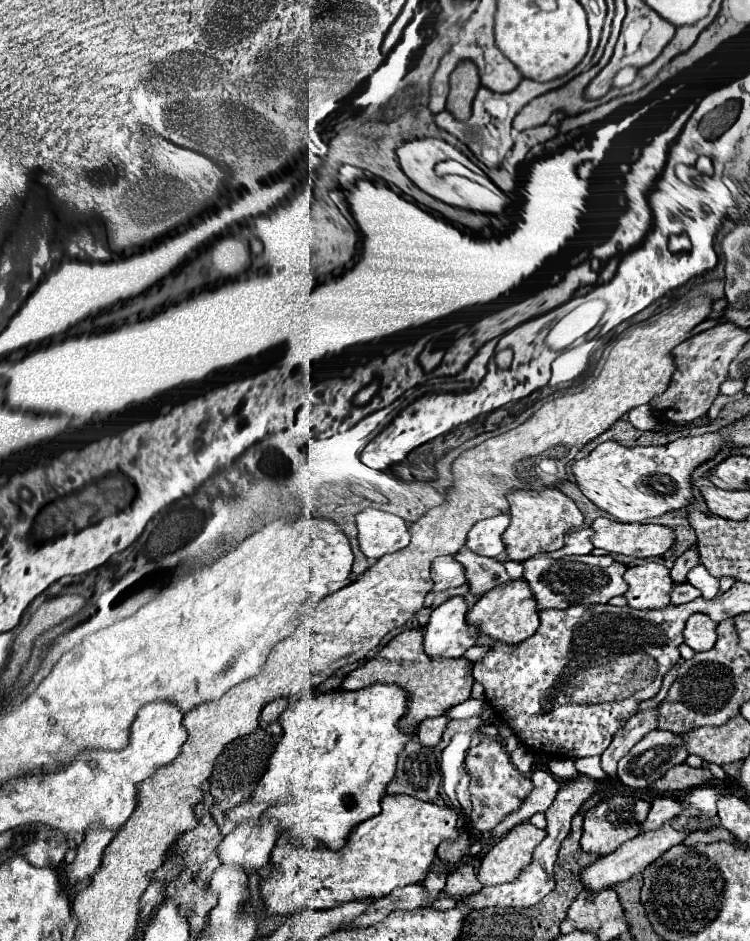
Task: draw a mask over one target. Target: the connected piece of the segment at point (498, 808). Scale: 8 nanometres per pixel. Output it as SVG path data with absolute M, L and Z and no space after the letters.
M482 736L482 742L468 750L466 766L472 776L470 780L470 794L472 794L472 826L480 832L490 832L500 824L508 814L516 812L520 804L526 800L526 796L532 790L530 778L520 774L516 766L510 760L510 754L504 750L504 746L498 740L492 740L488 736Z

